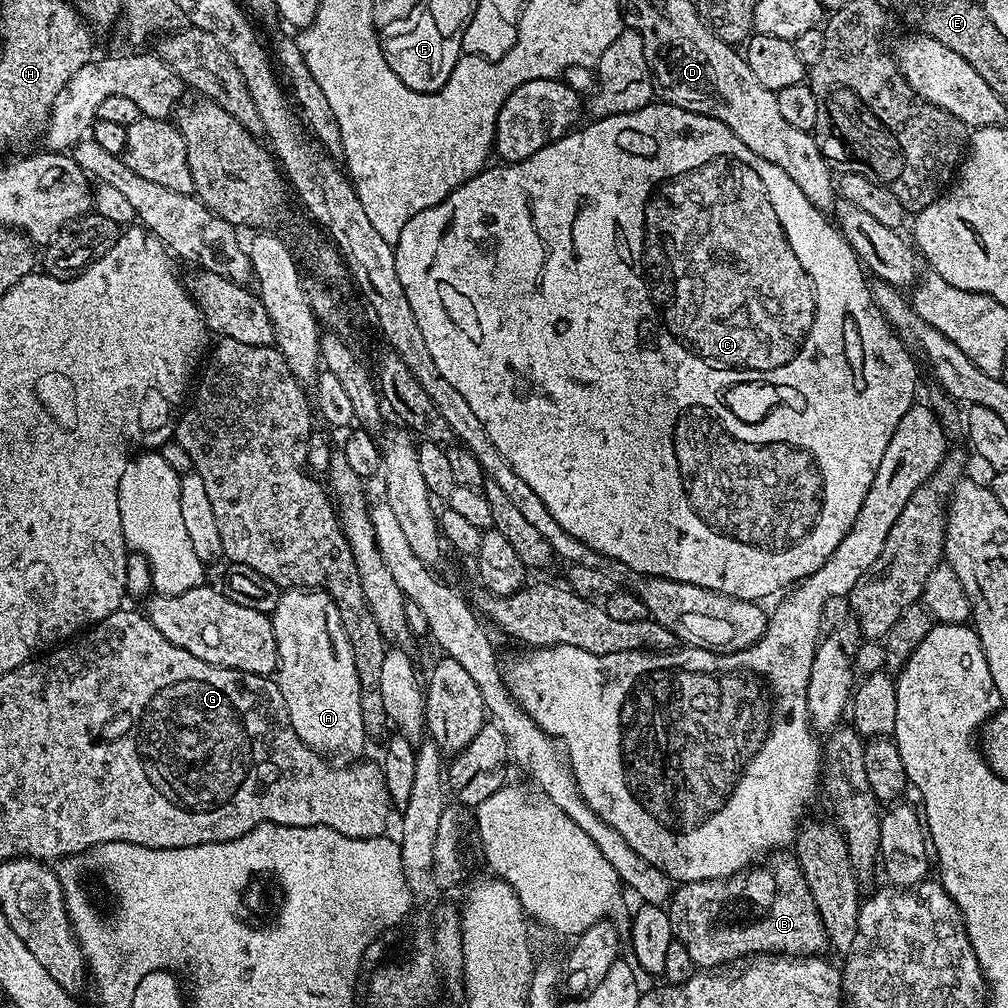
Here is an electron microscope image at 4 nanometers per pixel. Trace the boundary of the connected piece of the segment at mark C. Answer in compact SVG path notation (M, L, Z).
M663 102L647 104L637 112L601 116L591 122L593 124L585 123L567 136L553 139L542 146L538 154L530 154L530 158L519 160L516 164L504 162L499 165L501 168L485 167L484 171L455 188L438 206L430 206L430 210L414 214L414 218L402 226L402 234L394 245L398 282L402 282L402 290L406 290L406 299L410 301L414 319L422 329L422 339L434 357L438 371L446 377L450 386L454 386L454 390L458 390L458 394L462 394L462 398L466 398L466 402L470 402L470 410L474 410L482 426L486 426L486 434L490 434L494 446L502 450L502 458L512 467L513 473L518 474L538 494L555 522L567 534L573 535L609 561L617 560L633 568L633 573L692 583L722 595L733 596L734 599L763 601L763 596L772 596L779 588L791 589L814 574L828 561L830 554L838 550L842 538L846 538L854 526L864 505L866 490L870 490L870 482L874 482L874 474L878 474L878 462L882 462L882 454L886 454L886 446L890 446L890 434L894 434L898 422L902 422L902 414L906 414L906 410L910 410L917 399L913 353L890 327L882 310L878 310L866 269L840 229L831 219L824 220L825 213L814 207L806 194L794 186L794 178L790 178L790 174L778 170L774 162L758 158L758 154L747 148L722 122Z

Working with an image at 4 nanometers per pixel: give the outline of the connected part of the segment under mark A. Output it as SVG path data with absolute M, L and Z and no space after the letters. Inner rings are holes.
M293 588L281 595L278 606L270 615L274 638L278 642L278 683L294 734L298 734L306 746L325 758L335 758L340 762L355 761L366 743L362 694L354 650L338 607L326 592Z

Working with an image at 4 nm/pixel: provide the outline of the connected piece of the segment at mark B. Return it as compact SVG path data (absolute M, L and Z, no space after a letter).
M788 854L749 866L724 880L680 884L673 891L666 905L672 934L690 950L697 969L715 970L753 954L814 956L829 947L800 861L784 855Z

